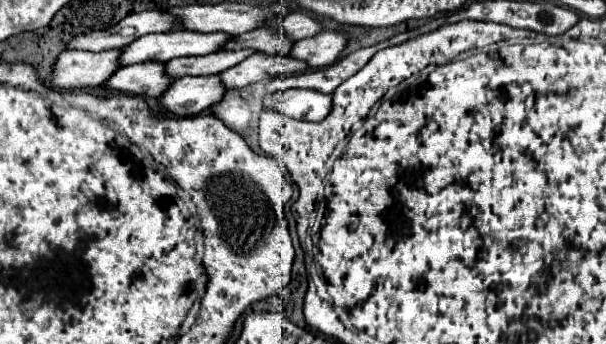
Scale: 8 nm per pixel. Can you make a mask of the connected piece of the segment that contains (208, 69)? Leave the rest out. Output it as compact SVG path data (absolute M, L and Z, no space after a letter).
M239 49L239 51L217 51L211 55L201 55L201 57L181 57L177 61L167 63L167 73L169 77L177 79L183 75L213 75L213 73L223 73L229 67L235 67L249 55L253 55L255 49Z

